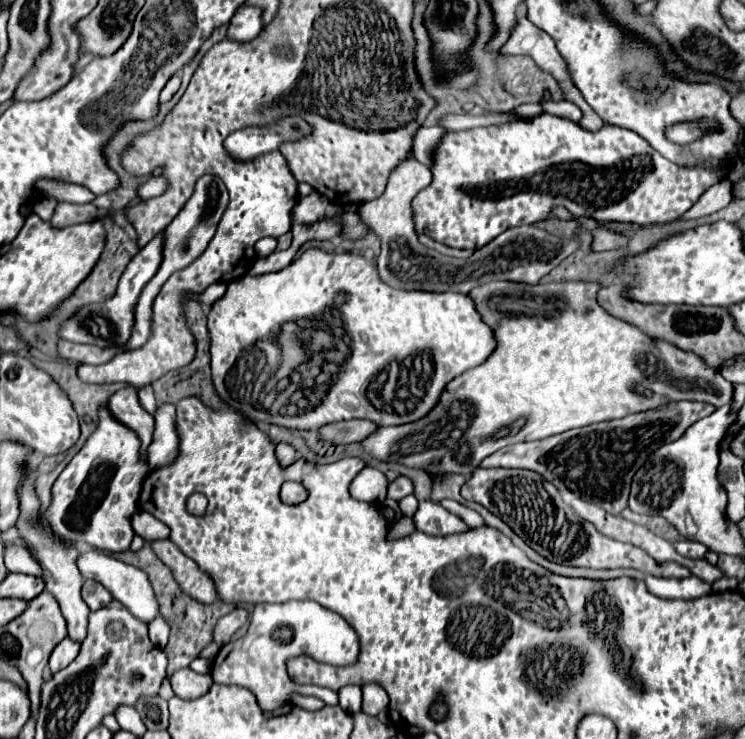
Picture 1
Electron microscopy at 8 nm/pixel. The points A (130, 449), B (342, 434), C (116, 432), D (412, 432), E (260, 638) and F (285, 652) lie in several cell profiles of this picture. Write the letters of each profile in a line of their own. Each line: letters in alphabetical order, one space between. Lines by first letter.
A C
B
D
E F

